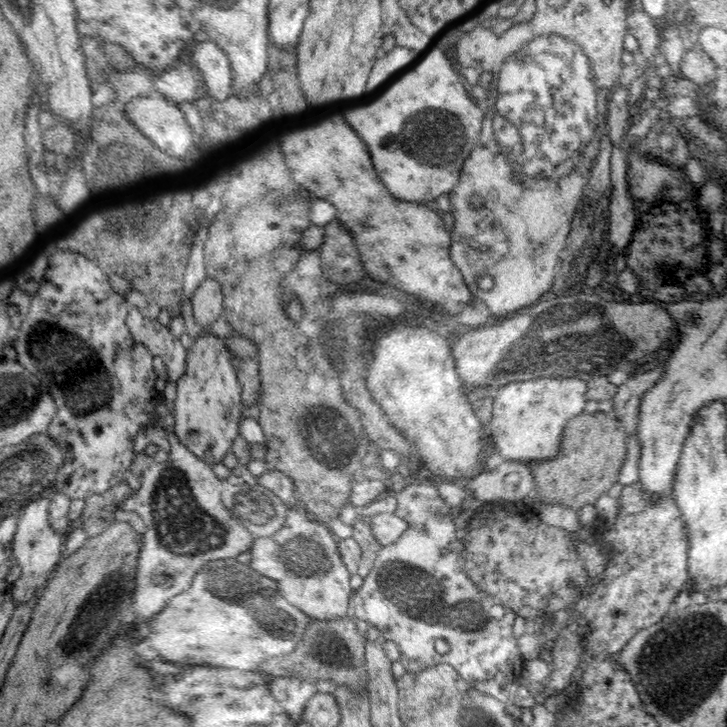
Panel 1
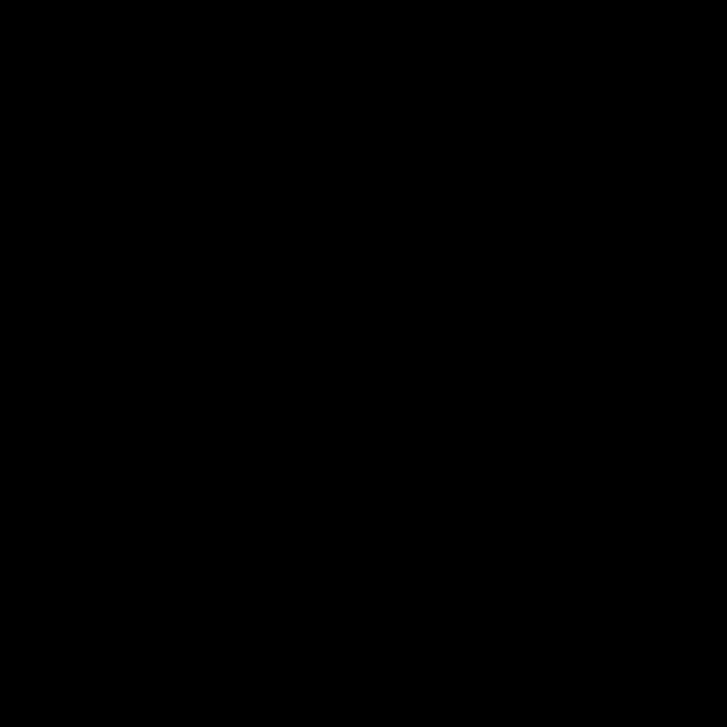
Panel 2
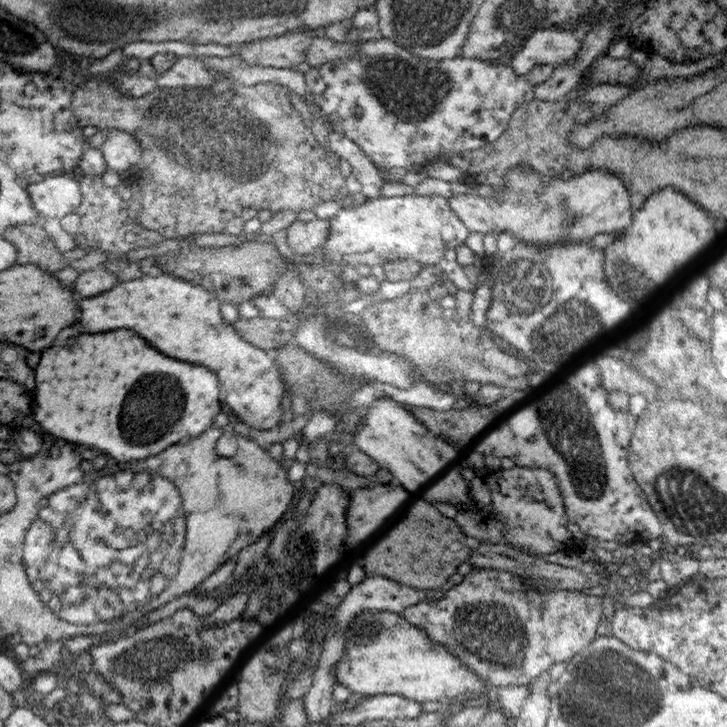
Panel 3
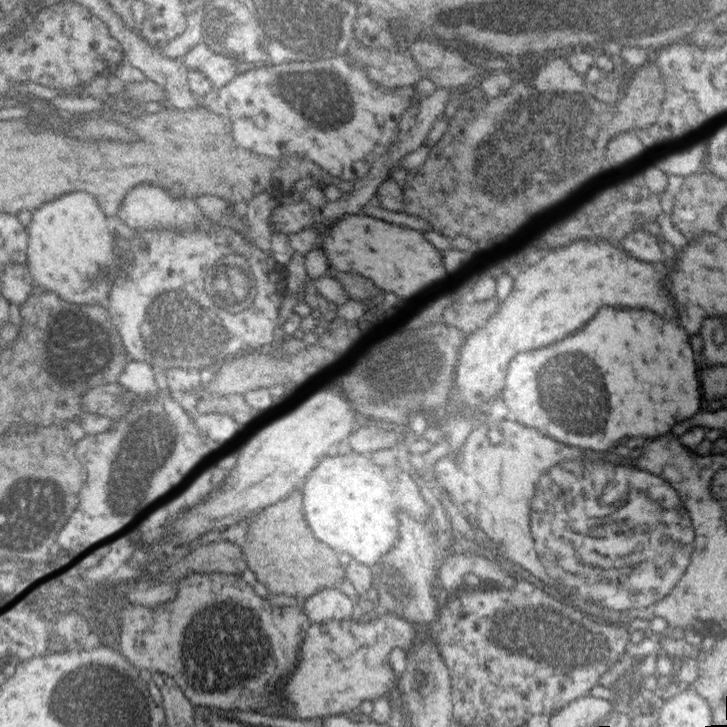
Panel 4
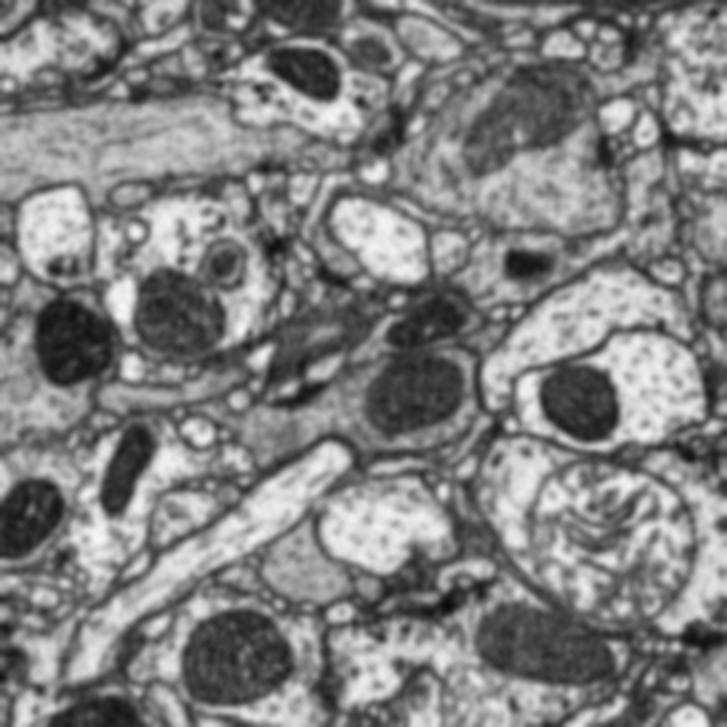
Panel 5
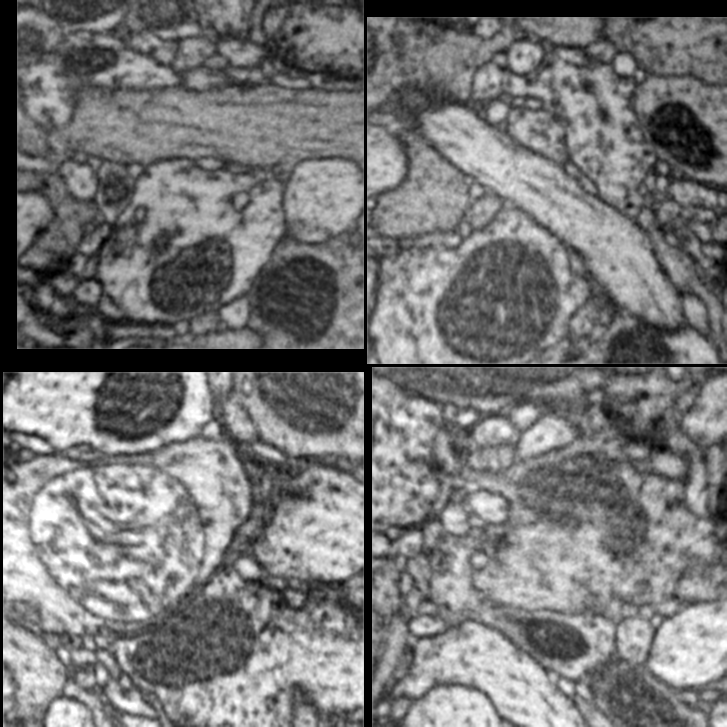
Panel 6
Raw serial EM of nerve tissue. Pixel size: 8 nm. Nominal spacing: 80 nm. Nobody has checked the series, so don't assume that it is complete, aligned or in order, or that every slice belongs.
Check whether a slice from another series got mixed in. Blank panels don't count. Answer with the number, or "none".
none

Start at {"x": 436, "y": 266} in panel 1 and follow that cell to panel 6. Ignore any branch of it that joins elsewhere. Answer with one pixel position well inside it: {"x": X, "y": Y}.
{"x": 518, "y": 686}

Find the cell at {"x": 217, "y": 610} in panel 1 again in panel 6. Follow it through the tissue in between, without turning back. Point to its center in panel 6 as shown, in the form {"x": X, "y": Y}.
{"x": 325, "y": 192}

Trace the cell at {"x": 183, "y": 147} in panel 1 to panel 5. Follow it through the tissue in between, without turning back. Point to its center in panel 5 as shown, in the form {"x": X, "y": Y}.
{"x": 617, "y": 116}

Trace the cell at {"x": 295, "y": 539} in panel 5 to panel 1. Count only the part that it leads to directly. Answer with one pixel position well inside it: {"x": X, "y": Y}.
{"x": 594, "y": 448}

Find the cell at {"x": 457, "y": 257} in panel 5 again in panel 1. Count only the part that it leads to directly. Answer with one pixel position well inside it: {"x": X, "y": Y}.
{"x": 207, "y": 303}

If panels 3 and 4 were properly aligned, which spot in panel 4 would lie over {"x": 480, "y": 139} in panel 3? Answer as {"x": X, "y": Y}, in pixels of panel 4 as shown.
{"x": 261, "y": 149}

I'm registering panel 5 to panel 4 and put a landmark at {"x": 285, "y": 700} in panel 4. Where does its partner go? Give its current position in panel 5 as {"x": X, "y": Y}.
{"x": 299, "y": 703}

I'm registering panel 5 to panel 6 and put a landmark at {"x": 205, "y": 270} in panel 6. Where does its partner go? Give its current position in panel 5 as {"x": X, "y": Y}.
{"x": 170, "y": 308}

